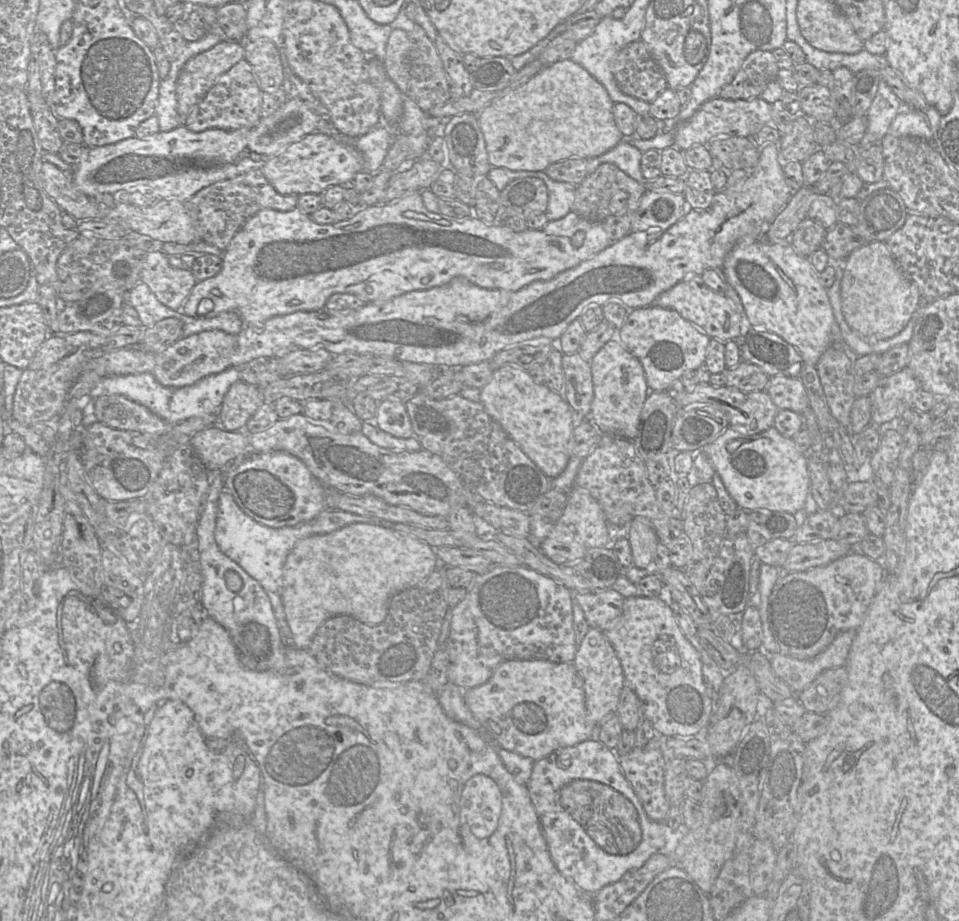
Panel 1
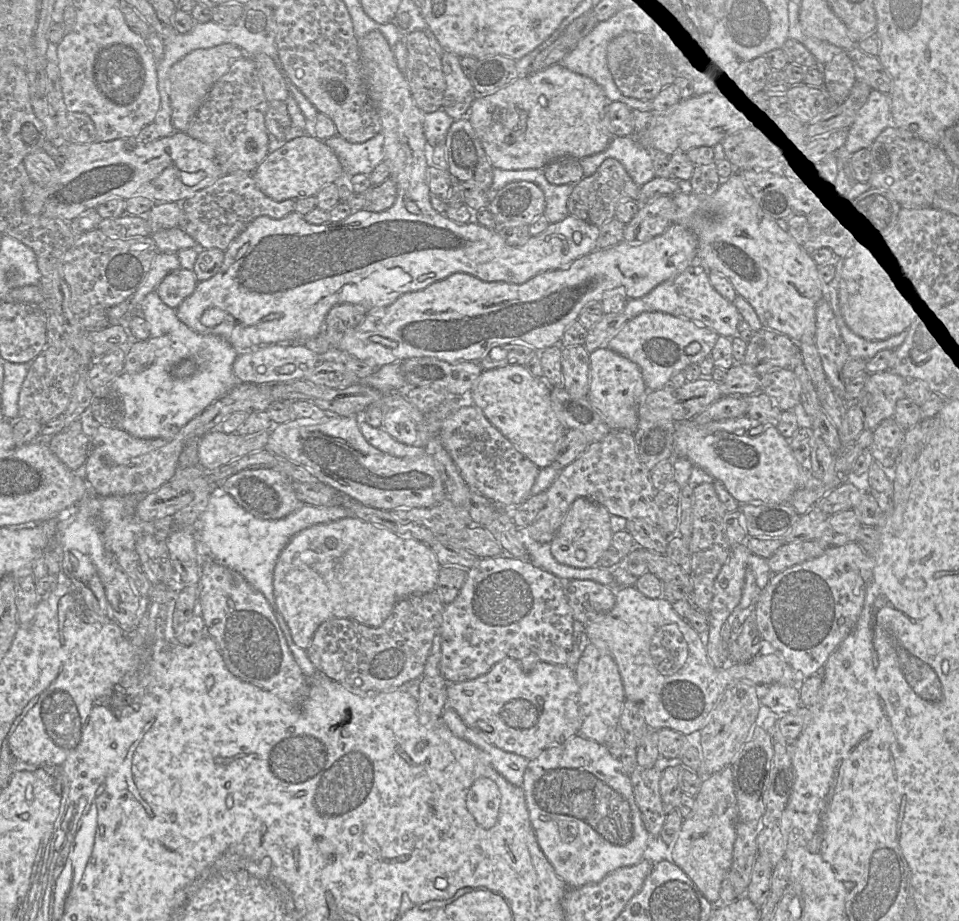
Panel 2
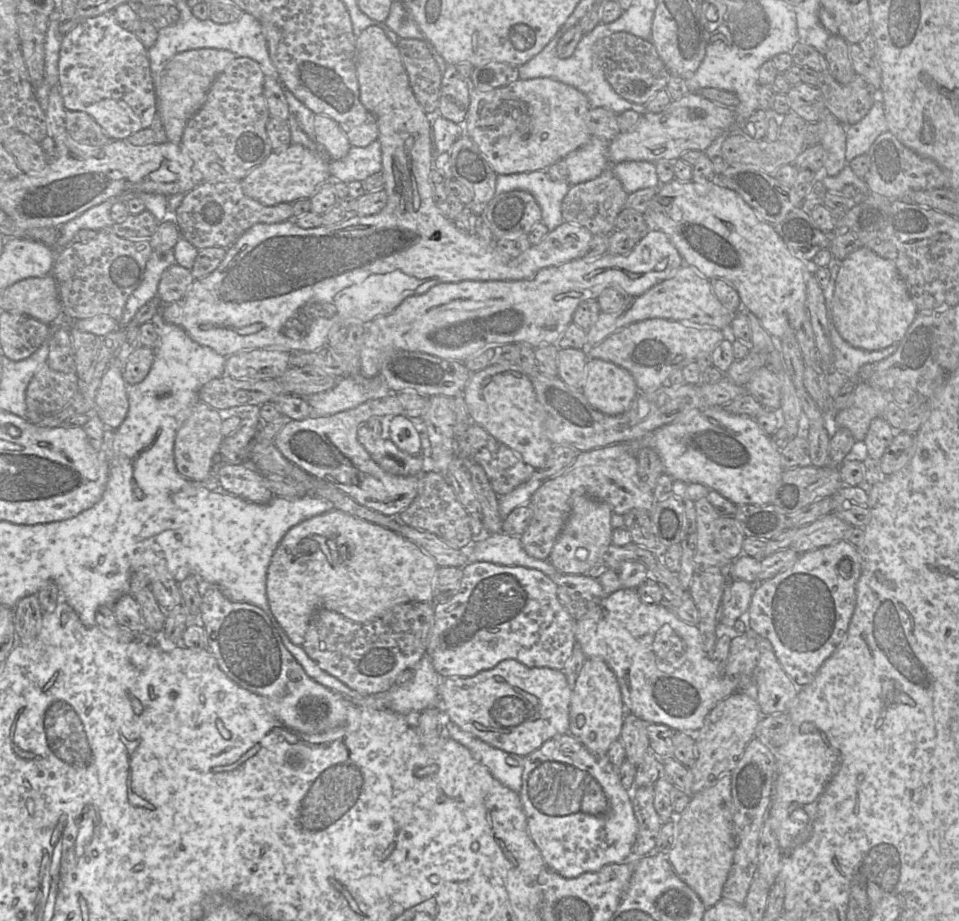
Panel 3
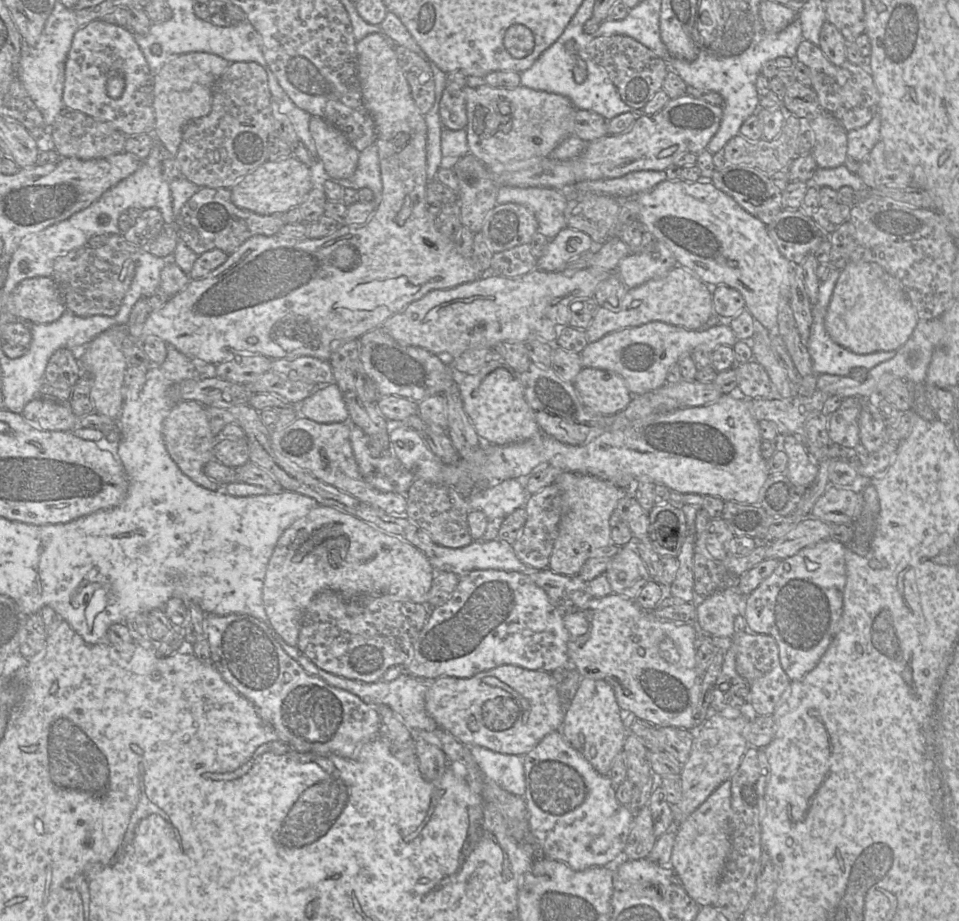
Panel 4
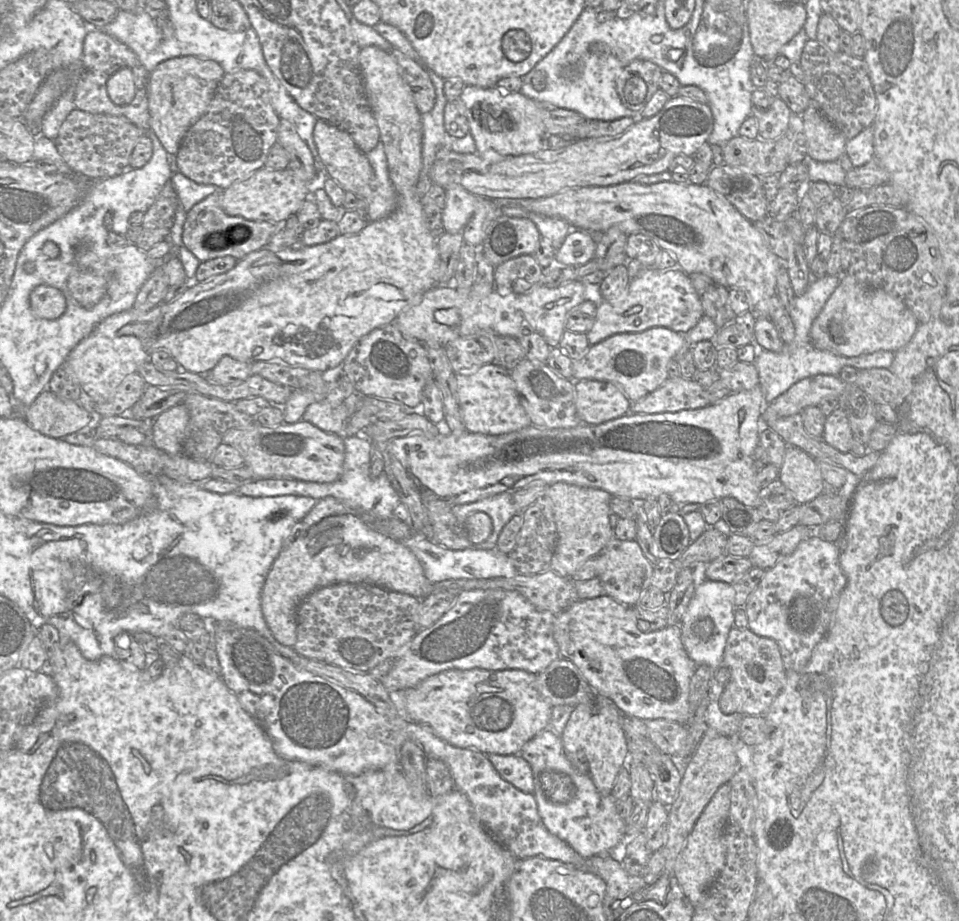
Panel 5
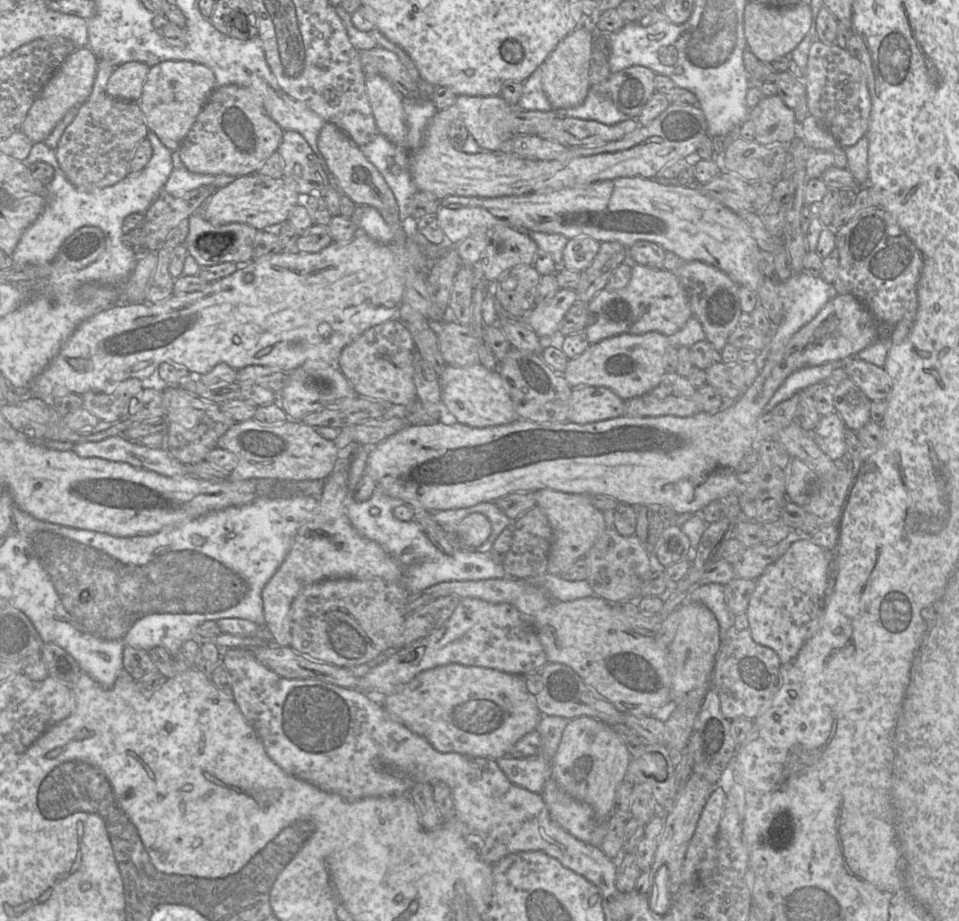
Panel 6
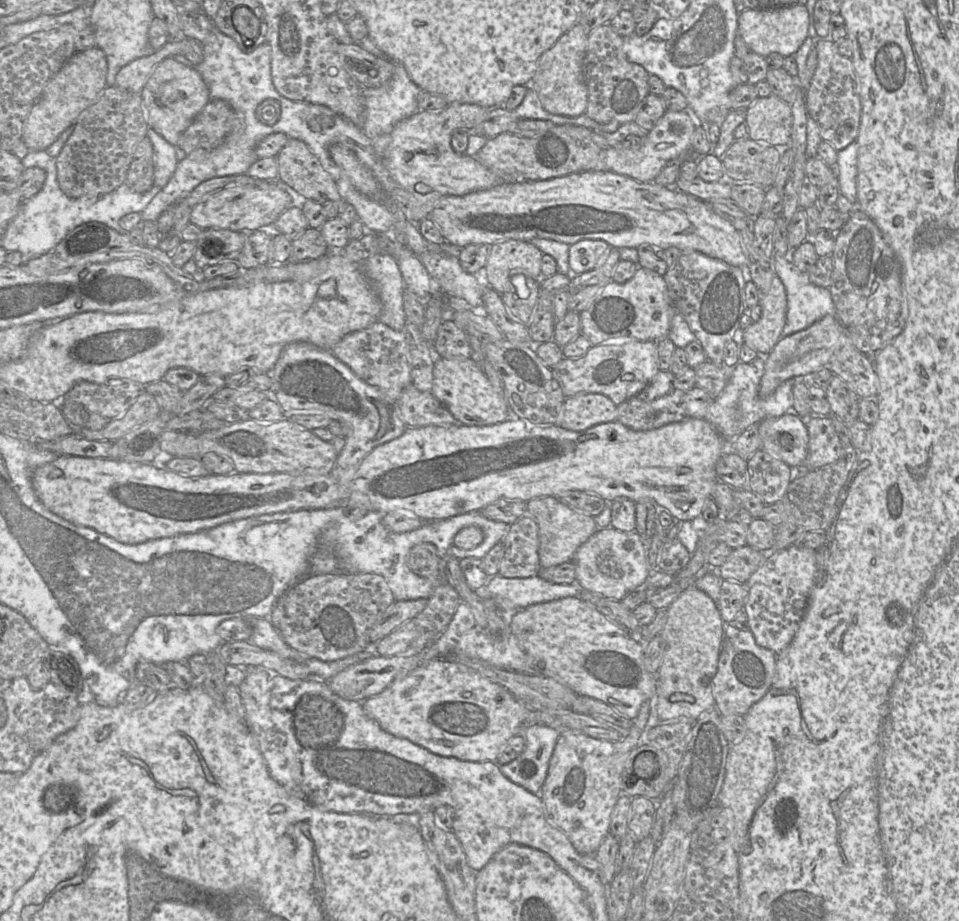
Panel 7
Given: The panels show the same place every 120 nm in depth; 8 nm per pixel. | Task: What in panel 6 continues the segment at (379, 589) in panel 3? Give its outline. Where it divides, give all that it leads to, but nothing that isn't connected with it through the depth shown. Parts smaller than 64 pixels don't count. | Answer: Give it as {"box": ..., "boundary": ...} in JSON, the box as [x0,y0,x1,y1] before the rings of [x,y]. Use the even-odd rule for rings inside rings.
{"box":[262,443,403,646],"boundary":[[[350,443],[340,450],[332,473],[325,479],[318,505],[297,531],[285,560],[262,590],[265,624],[270,640],[277,646],[291,644],[292,602],[306,586],[332,578],[380,578],[401,583],[403,571],[399,563],[377,542],[362,536],[346,514],[349,465],[357,445]]]}

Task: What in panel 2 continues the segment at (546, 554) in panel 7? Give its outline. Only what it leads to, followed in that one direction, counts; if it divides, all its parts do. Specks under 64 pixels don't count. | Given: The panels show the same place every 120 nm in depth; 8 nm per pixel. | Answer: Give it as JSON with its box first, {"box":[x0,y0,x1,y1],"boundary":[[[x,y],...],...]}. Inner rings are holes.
{"box":[550,497,611,568],"boundary":[[[578,497],[571,504],[567,515],[550,543],[551,554],[561,564],[576,568],[592,568],[611,547],[610,513],[601,504],[585,497]]]}

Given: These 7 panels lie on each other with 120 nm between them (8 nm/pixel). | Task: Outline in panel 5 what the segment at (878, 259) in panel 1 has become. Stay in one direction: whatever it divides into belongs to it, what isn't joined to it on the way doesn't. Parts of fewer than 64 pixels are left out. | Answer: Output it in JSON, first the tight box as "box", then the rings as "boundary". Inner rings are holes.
{"box":[810,277,919,357],"boundary":[[[852,277],[840,279],[810,330],[815,348],[844,357],[858,357],[879,350],[896,353],[913,338],[919,322],[899,298],[881,290],[866,287]]]}

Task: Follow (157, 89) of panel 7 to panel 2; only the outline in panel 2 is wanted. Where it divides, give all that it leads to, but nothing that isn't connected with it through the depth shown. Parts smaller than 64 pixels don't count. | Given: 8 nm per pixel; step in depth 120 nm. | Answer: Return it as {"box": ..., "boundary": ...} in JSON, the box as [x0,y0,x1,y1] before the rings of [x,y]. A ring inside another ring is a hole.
{"box":[169,43,246,132],"boundary":[[[226,43],[208,49],[196,49],[171,67],[169,75],[171,121],[176,131],[185,132],[211,87],[243,55],[246,54],[238,46]]]}

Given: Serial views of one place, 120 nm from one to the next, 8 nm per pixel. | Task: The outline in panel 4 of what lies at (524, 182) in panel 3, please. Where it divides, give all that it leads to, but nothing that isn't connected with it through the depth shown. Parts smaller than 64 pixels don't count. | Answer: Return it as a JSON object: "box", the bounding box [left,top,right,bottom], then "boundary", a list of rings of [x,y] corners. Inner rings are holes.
{"box":[497,186,569,240],"boundary":[[[500,186],[497,204],[517,203],[526,206],[536,217],[538,232],[551,240],[567,227],[564,211],[569,197],[569,191],[555,188]]]}

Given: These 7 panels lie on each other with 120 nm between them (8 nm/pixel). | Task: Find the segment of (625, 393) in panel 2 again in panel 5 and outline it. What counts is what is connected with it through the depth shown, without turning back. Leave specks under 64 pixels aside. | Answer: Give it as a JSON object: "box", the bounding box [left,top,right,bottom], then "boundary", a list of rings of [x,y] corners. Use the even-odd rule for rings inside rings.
{"box":[574,381,631,425],"boundary":[[[574,381],[575,405],[581,423],[597,425],[630,413],[631,401],[612,382]]]}

